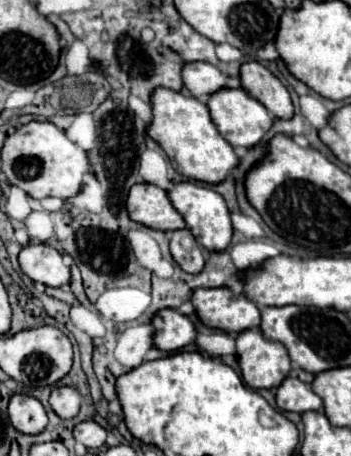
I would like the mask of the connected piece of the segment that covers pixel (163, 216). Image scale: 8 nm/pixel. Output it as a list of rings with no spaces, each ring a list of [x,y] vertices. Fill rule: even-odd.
[[[137,183],[131,187],[127,211],[133,221],[157,231],[175,231],[187,227],[185,219],[171,205],[167,191],[153,183]]]

